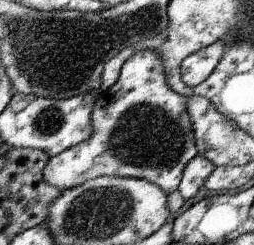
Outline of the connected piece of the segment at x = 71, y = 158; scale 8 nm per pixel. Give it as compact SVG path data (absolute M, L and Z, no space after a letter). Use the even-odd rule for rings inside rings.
M137 51L127 63L124 63L117 82L111 88L102 91L92 112L94 132L91 138L50 158L48 166L44 168L44 179L62 191L102 176L135 177L160 185L166 193L175 192L183 179L185 167L199 154L192 117L188 113L188 100L188 96L173 92L159 52Z

